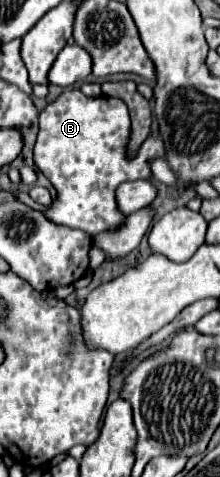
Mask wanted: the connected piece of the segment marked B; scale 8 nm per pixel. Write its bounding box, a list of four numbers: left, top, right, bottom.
[33,90,163,236]

